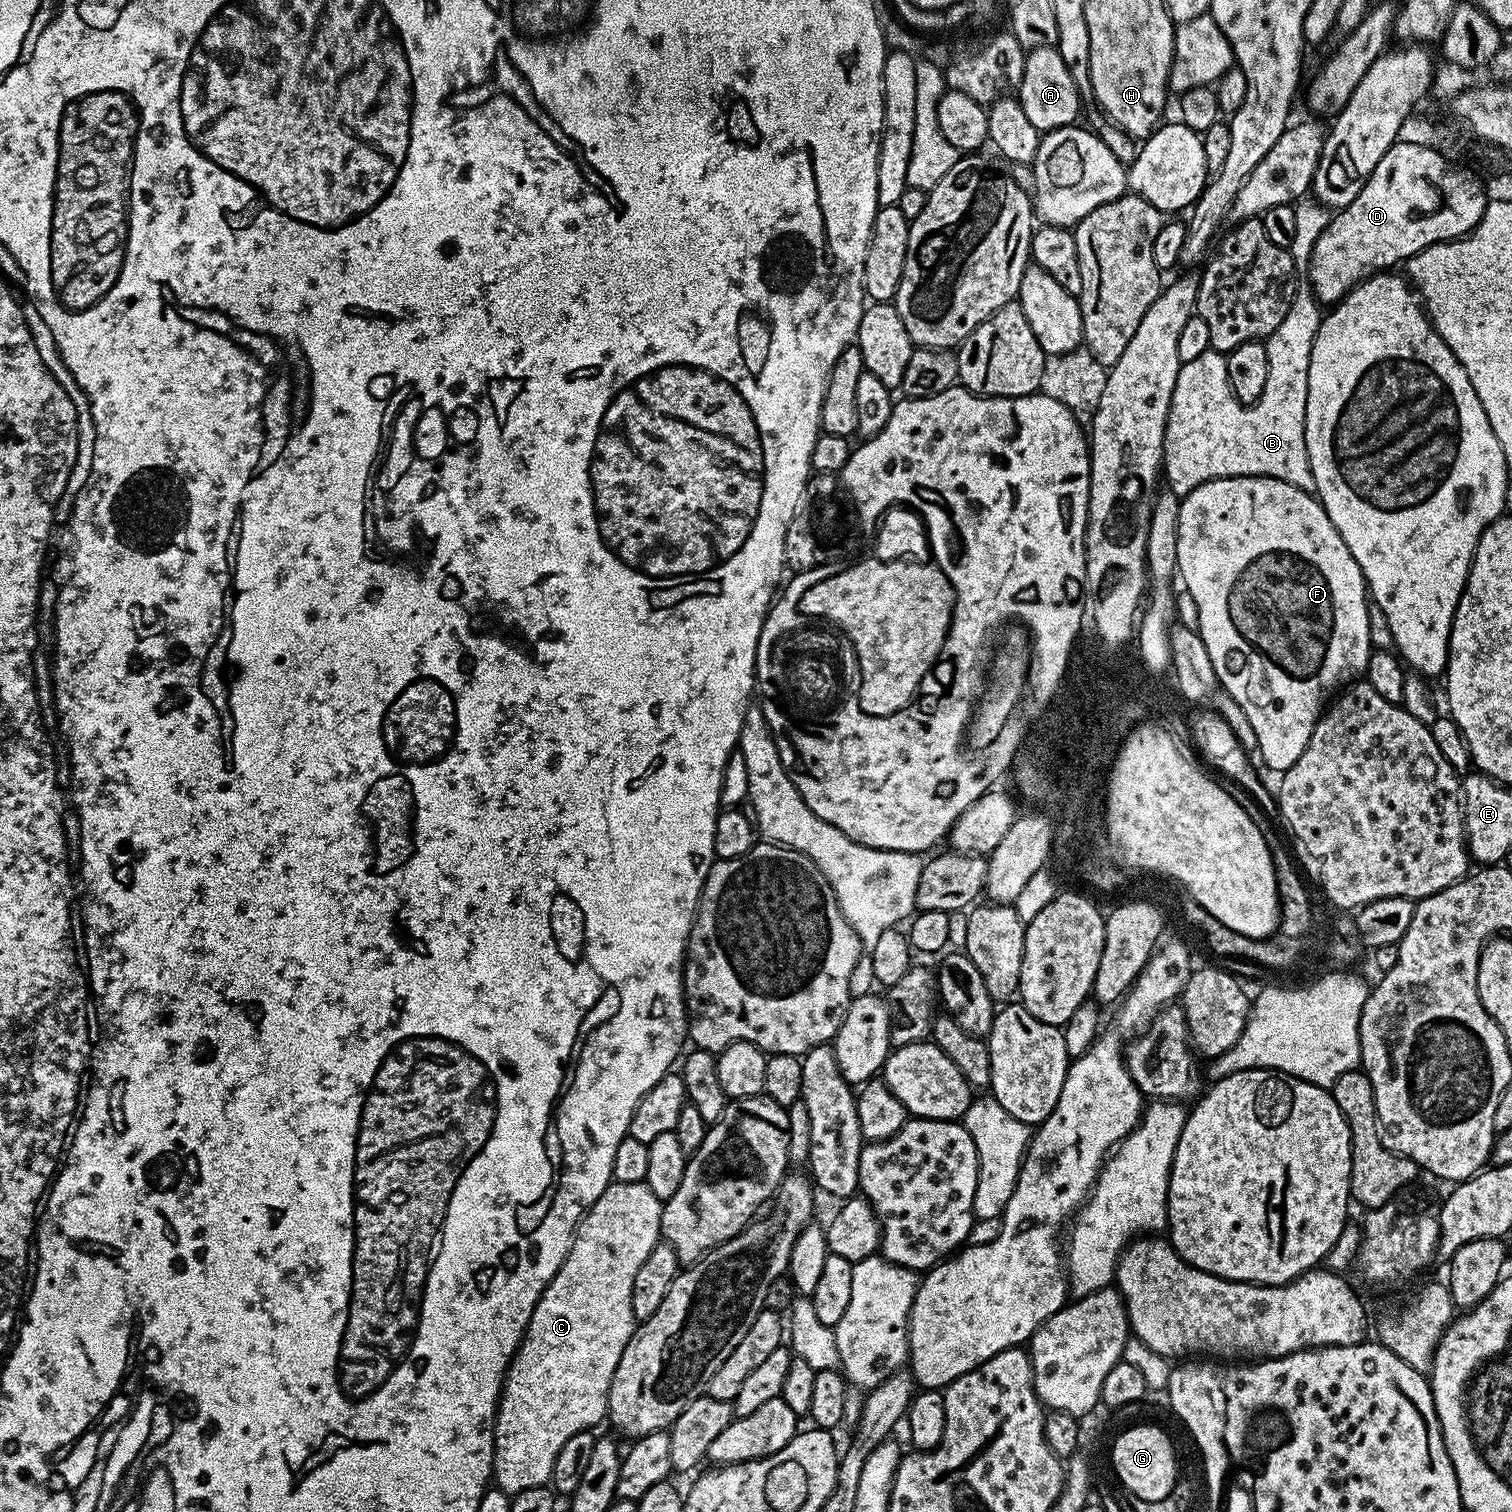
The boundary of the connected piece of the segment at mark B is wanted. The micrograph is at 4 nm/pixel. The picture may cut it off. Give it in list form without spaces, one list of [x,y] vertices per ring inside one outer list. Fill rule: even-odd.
[[[1297,287],[1290,310],[1282,318],[1282,326],[1266,341],[1270,378],[1266,378],[1262,398],[1253,404],[1242,403],[1234,394],[1223,355],[1205,354],[1181,364],[1164,431],[1162,476],[1169,491],[1183,498],[1211,480],[1227,476],[1269,476],[1290,482],[1304,492],[1315,493],[1304,423],[1310,350],[1321,319],[1322,305],[1311,287]]]

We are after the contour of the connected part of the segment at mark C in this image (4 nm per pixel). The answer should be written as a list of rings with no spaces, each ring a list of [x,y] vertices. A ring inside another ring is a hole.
[[[626,1182],[609,1184],[608,1188],[598,1199],[588,1207],[588,1211],[580,1217],[580,1225],[576,1228],[576,1235],[572,1237],[572,1245],[562,1262],[562,1266],[554,1274],[554,1278],[546,1286],[546,1290],[540,1295],[540,1301],[534,1306],[534,1314],[528,1323],[528,1329],[524,1331],[524,1338],[516,1350],[512,1363],[508,1366],[508,1375],[504,1378],[504,1387],[500,1390],[500,1407],[496,1410],[496,1456],[492,1459],[492,1474],[495,1487],[503,1492],[515,1494],[522,1490],[530,1490],[534,1486],[545,1486],[552,1479],[554,1470],[554,1458],[558,1458],[558,1450],[566,1446],[566,1438],[574,1438],[574,1434],[595,1429],[596,1423],[602,1421],[608,1415],[608,1387],[614,1378],[614,1370],[618,1366],[618,1358],[622,1358],[622,1350],[626,1350],[626,1342],[630,1342],[632,1330],[638,1321],[634,1318],[630,1306],[630,1290],[634,1287],[634,1274],[646,1262],[650,1250],[654,1250],[656,1244],[661,1243],[660,1235],[660,1210],[662,1201],[652,1193],[647,1182]]]

